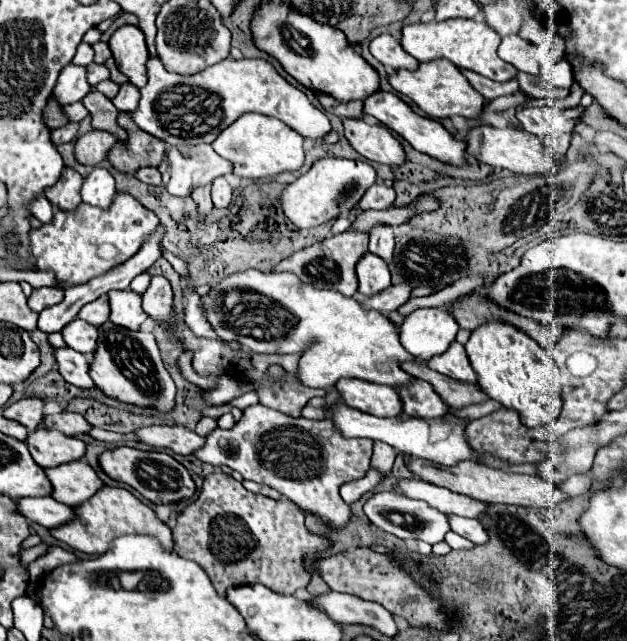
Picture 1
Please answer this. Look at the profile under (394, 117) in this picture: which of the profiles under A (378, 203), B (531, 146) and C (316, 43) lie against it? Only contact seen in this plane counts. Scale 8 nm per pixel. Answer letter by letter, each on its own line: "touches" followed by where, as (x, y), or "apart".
A: apart
B: touches (466, 148)
C: touches (371, 94)

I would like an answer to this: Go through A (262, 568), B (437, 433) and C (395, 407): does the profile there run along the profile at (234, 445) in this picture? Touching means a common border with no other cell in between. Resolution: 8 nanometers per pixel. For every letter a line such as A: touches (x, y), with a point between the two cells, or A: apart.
A: touches (291, 501)
B: touches (344, 435)
C: apart

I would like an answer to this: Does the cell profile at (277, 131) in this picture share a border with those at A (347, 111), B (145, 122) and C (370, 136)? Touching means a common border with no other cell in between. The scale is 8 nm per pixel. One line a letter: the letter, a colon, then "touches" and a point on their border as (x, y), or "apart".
A: apart
B: touches (265, 115)
C: apart

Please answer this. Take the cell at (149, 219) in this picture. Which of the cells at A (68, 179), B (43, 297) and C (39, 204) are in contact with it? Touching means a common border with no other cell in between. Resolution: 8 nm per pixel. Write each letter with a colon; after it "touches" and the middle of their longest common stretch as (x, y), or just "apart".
A: touches (68, 210)
B: touches (59, 288)
C: touches (51, 218)

